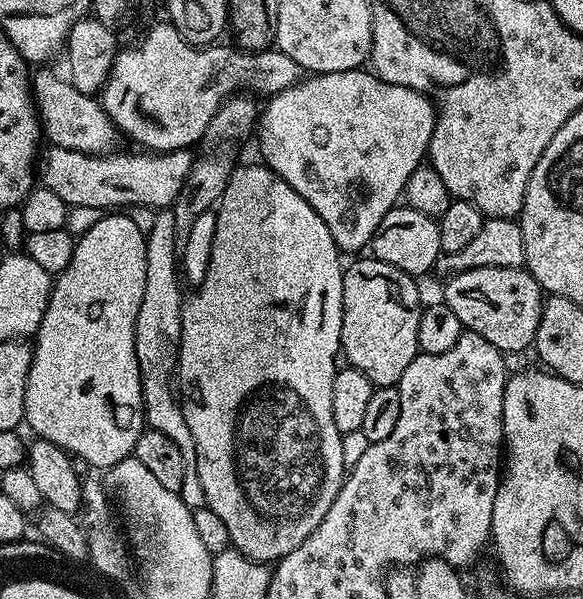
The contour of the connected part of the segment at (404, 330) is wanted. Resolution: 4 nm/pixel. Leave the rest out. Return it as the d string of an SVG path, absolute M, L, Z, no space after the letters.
M367 255L364 261L355 261L352 265L348 264L343 270L343 318L341 319L341 339L339 340L339 347L342 356L347 356L346 364L352 369L361 371L372 383L372 386L378 387L380 385L398 386L401 375L405 375L405 367L409 367L409 363L413 363L413 359L418 357L419 340L417 339L417 327L419 326L419 315L421 312L421 304L419 305L419 289L418 284L411 283L407 289L409 278L407 274L402 273L397 267L393 267L389 263L379 261L374 255Z

